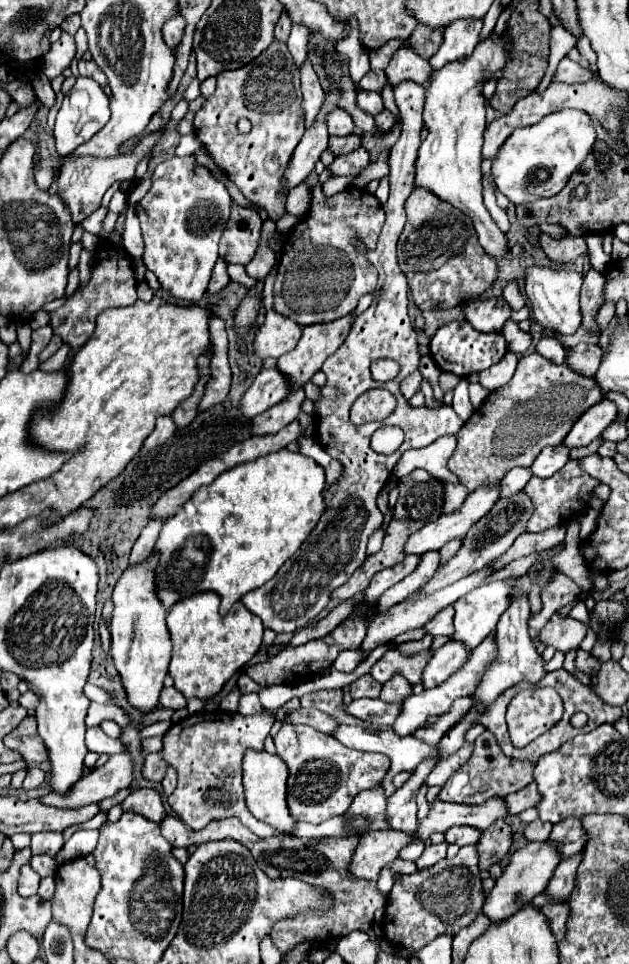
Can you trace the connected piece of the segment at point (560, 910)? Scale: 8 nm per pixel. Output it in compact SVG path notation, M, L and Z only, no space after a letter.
M568 902L546 904L542 910L544 910L546 916L550 914L552 924L554 924L554 934L558 936L558 940L564 940L566 926L568 926L568 920L570 920L570 906L568 906Z

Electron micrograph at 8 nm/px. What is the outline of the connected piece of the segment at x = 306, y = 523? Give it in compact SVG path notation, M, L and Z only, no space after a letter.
M286 448L254 462L234 466L222 472L212 484L198 488L182 510L178 510L178 514L164 524L158 536L156 550L160 550L160 568L156 586L160 600L166 608L170 608L174 602L192 596L194 592L212 590L222 598L220 614L226 614L246 592L268 582L310 536L318 518L326 510L324 490L326 476L322 466L304 454L290 452Z

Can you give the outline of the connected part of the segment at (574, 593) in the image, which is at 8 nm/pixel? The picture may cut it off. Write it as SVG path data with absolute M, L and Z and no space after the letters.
M556 574L552 578L552 582L540 592L542 596L542 610L530 618L528 626L532 626L534 630L542 630L542 626L546 626L546 622L550 620L552 614L556 614L560 608L568 606L570 602L578 600L578 596L582 594L582 588L576 586L568 576L564 574Z

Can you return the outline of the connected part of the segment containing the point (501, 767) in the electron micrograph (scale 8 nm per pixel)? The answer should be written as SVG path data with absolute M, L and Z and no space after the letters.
M484 732L476 738L476 746L474 746L470 760L446 780L438 798L444 802L456 802L456 804L482 804L492 796L508 796L508 794L522 790L534 780L532 772L534 772L534 764L504 756L494 734Z

